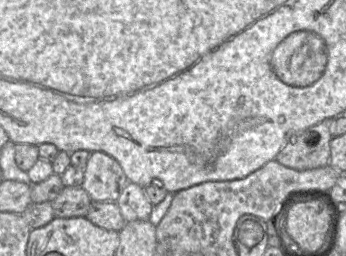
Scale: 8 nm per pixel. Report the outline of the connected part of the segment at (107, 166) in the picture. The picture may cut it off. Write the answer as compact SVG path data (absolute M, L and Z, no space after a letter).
M90 152L82 188L91 201L117 202L128 179L119 163L103 152Z

